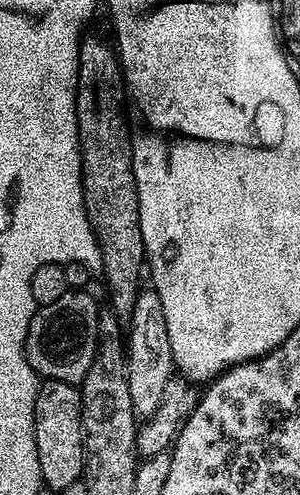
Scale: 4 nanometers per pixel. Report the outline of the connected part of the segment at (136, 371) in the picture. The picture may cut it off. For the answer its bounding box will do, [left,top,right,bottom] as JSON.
[126,289,174,420]

